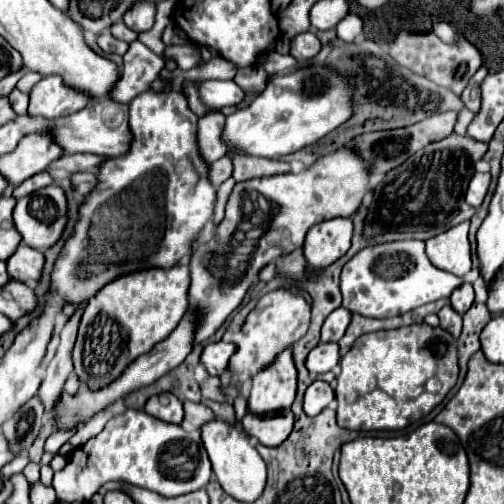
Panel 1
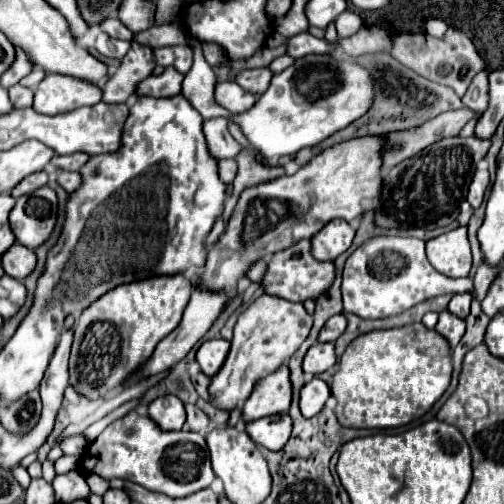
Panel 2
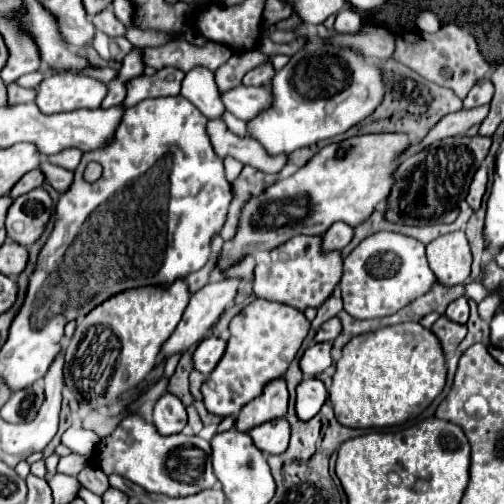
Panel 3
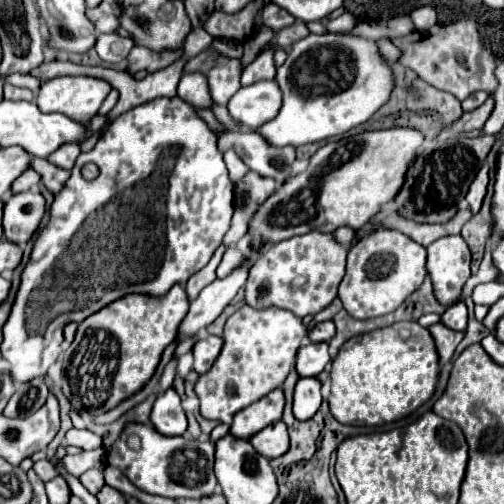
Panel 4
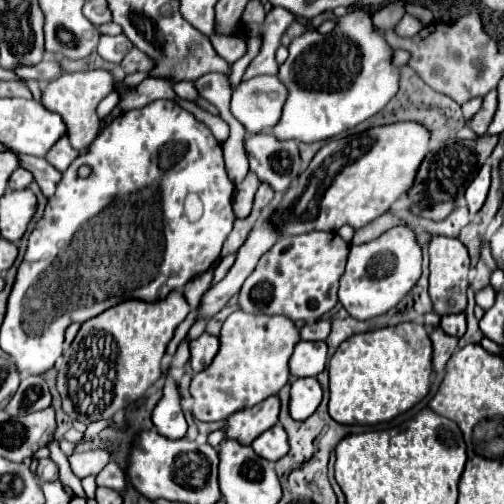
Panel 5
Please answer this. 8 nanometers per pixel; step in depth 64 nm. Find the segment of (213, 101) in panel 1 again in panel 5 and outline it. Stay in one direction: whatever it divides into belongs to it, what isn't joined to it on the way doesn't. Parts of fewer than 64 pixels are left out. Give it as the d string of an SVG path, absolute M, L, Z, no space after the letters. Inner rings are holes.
M254 76L240 82L232 92L230 110L248 134L268 132L278 124L286 98L288 88L284 88L278 76Z

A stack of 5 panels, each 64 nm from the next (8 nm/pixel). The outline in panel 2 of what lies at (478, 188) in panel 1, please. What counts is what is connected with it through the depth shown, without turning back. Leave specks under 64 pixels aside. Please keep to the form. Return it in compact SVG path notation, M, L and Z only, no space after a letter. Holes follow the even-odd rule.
M478 170L472 178L472 184L470 184L470 190L468 190L468 202L472 208L478 208L484 200L484 192L488 188L488 182L490 182L490 176L488 176L488 170Z

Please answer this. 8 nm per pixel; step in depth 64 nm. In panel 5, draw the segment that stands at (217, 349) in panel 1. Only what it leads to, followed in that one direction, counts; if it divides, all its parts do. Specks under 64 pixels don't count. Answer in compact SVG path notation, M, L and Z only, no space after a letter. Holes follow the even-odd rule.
M204 332L200 338L190 342L190 362L192 362L192 370L200 372L200 368L206 368L212 362L212 356L216 356L216 348L220 346L218 338Z

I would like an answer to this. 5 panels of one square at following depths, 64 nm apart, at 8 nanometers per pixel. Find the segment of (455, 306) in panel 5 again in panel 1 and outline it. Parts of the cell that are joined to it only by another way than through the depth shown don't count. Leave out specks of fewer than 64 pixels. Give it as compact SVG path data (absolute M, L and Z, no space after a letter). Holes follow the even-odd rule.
M462 222L426 240L426 254L436 268L456 276L464 276L470 270L472 260L470 260L468 224L470 222Z

